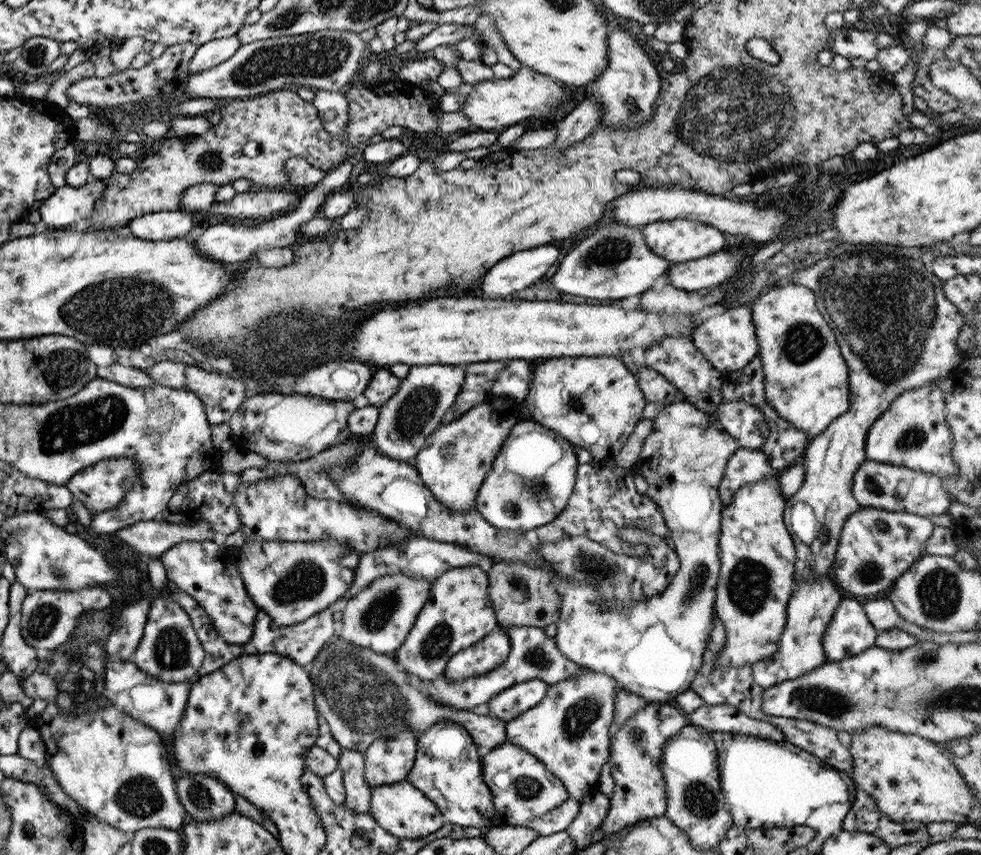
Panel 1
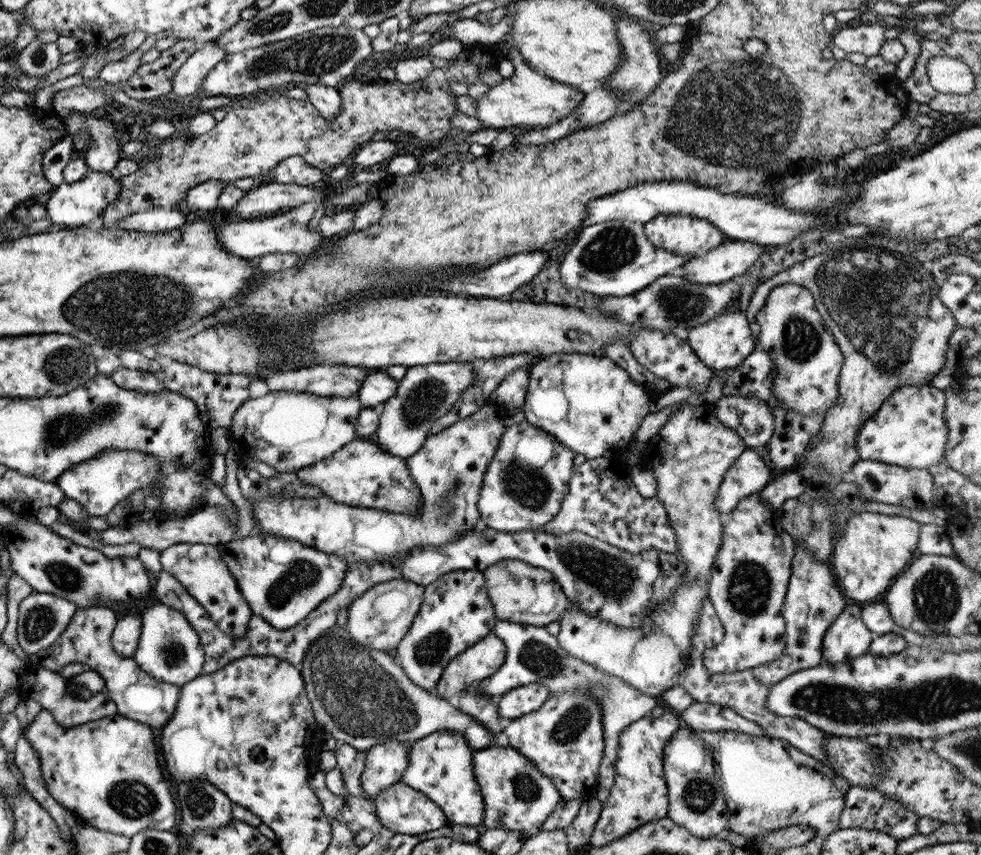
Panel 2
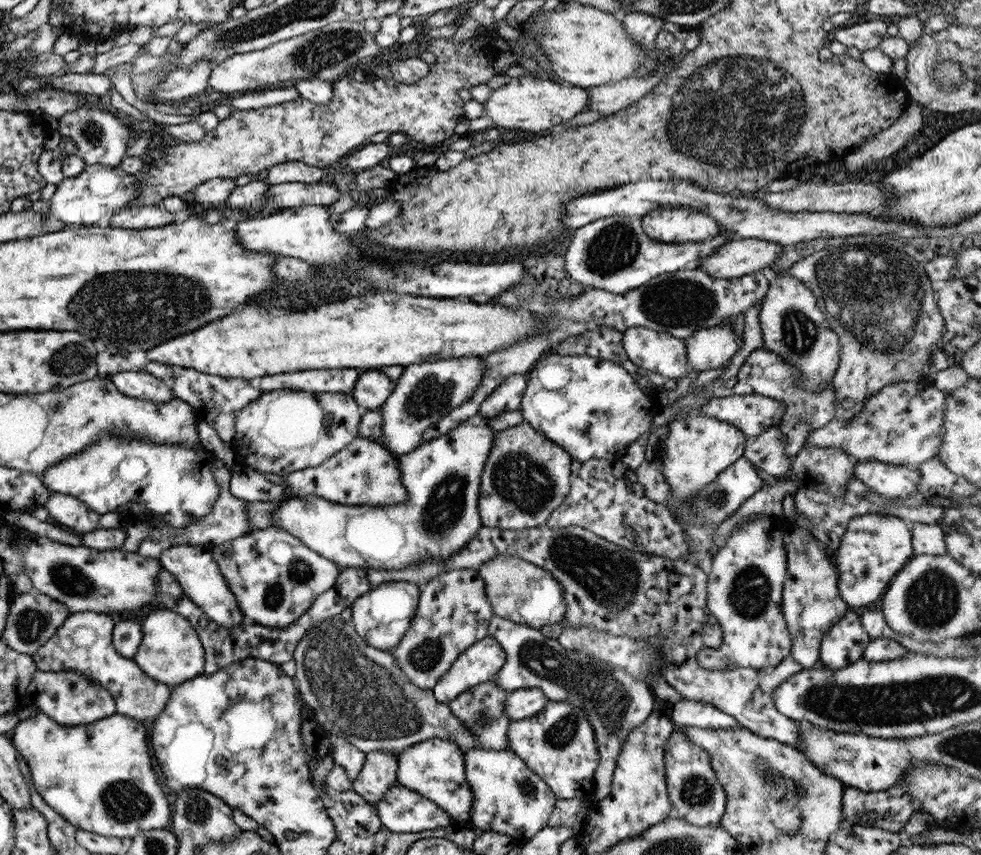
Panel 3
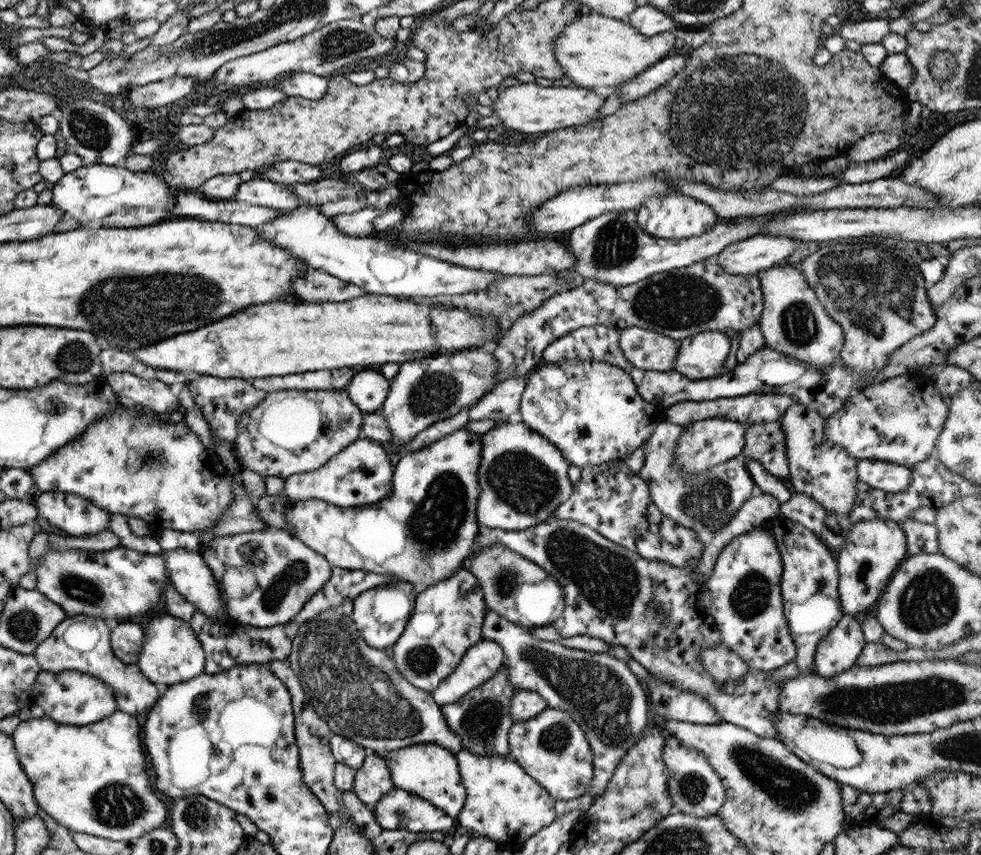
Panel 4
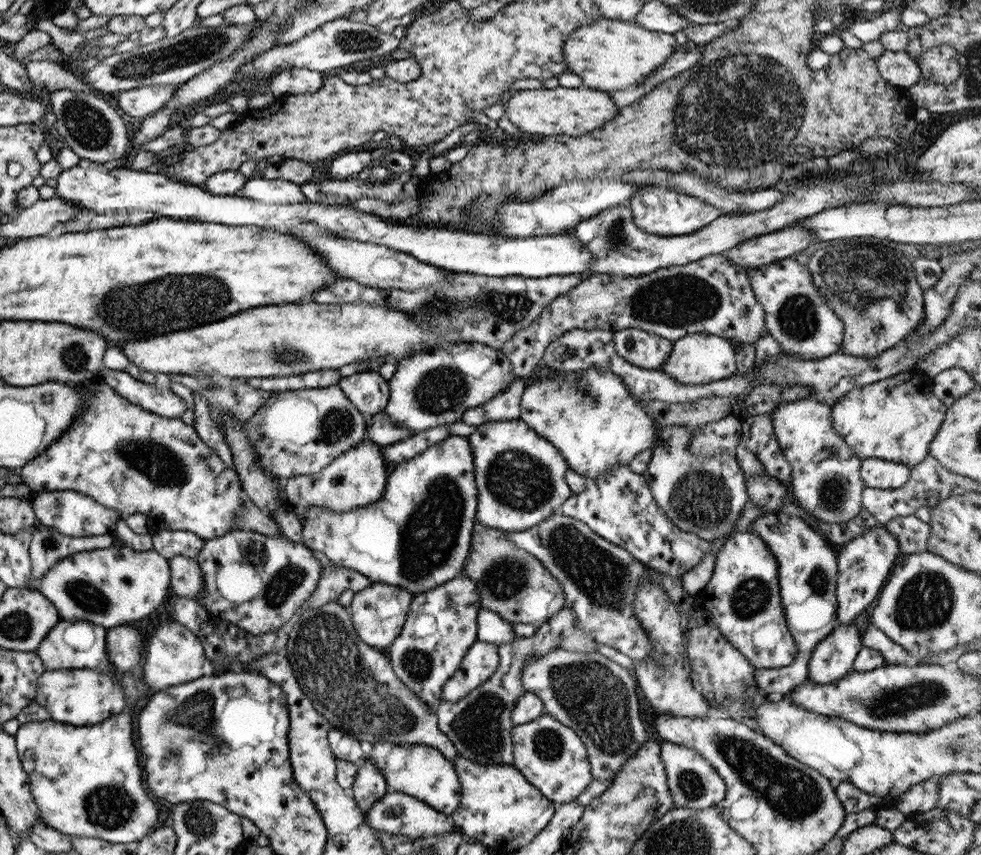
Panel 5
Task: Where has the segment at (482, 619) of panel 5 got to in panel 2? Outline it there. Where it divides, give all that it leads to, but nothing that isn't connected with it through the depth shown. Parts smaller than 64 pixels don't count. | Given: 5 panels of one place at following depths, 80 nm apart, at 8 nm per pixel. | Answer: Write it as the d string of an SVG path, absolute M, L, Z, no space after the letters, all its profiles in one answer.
M496 619L492 628L492 633L505 645L505 658L501 663L501 666L497 668L491 676L485 677L479 682L470 684L470 689L474 690L474 693L481 693L488 697L498 698L502 694L505 694L508 690L511 690L517 686L523 686L531 684L532 682L538 682L542 684L547 690L548 694L563 694L568 690L586 690L590 693L590 697L594 698L596 702L599 702L601 707L600 723L604 734L602 757L599 768L597 768L597 774L595 776L595 798L603 802L609 795L610 788L614 779L614 760L616 757L617 741L619 733L632 722L643 718L647 715L657 704L655 697L643 694L638 690L635 690L633 686L623 682L619 677L612 674L605 673L602 670L596 669L594 666L588 665L586 662L579 660L578 658L569 656L556 641L556 638L549 635L545 631L544 627L536 627L531 625L517 624L514 622L507 622Z

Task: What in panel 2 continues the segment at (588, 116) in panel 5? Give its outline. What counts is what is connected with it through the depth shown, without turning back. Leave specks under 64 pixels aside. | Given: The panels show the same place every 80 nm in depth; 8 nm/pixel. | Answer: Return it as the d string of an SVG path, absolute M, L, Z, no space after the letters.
M519 53L511 54L511 62L514 68L512 75L495 86L489 86L487 93L475 100L475 118L480 120L485 128L501 130L508 128L520 130L535 126L545 128L559 122L579 107L584 94L576 87L536 74L525 65Z

